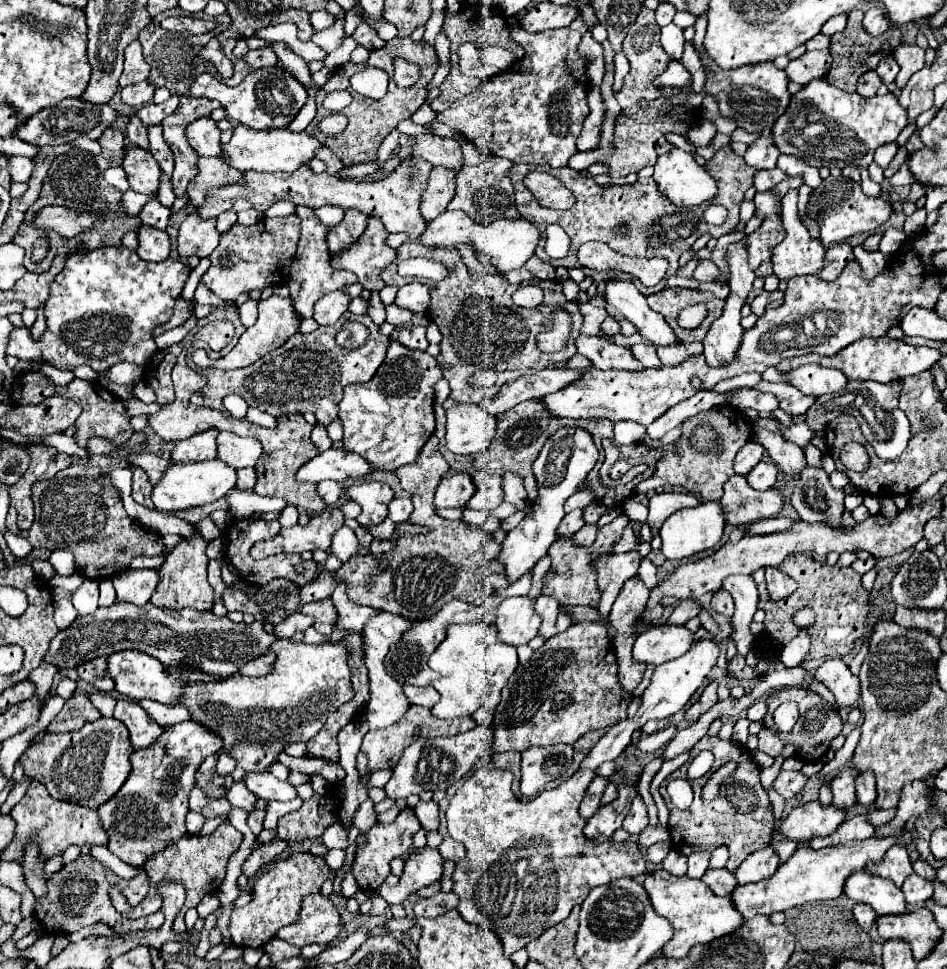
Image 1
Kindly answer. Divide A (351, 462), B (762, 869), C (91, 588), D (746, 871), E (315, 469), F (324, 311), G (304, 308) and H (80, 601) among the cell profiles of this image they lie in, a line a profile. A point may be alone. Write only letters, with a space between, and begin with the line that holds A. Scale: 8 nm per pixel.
A E
B D
C H
F
G

